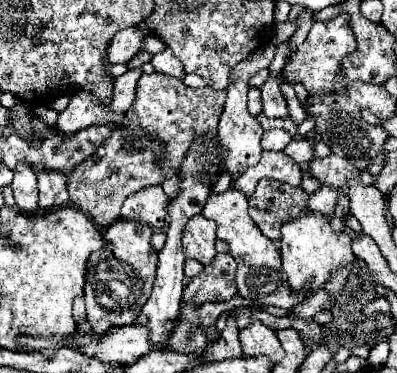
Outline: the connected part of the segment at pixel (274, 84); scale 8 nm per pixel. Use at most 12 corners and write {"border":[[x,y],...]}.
{"border":[[269,75],[261,85],[263,113],[289,115],[281,91],[281,75]]}

